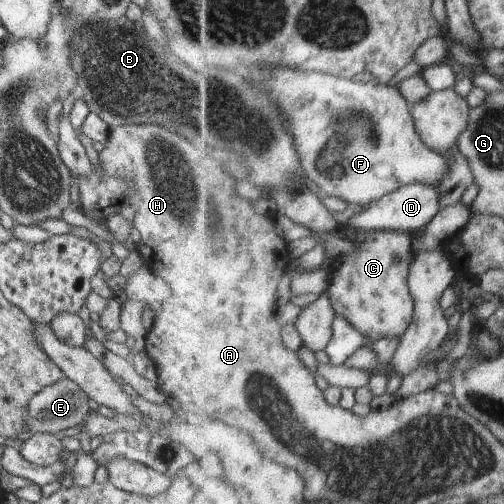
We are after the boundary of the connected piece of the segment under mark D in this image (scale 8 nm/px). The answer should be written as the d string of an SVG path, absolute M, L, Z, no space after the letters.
M413 183L402 186L396 191L386 194L378 201L369 204L363 212L348 220L345 227L351 228L351 230L359 230L362 233L393 229L411 235L420 234L443 208L441 206L442 194L438 188L439 186L431 183Z

